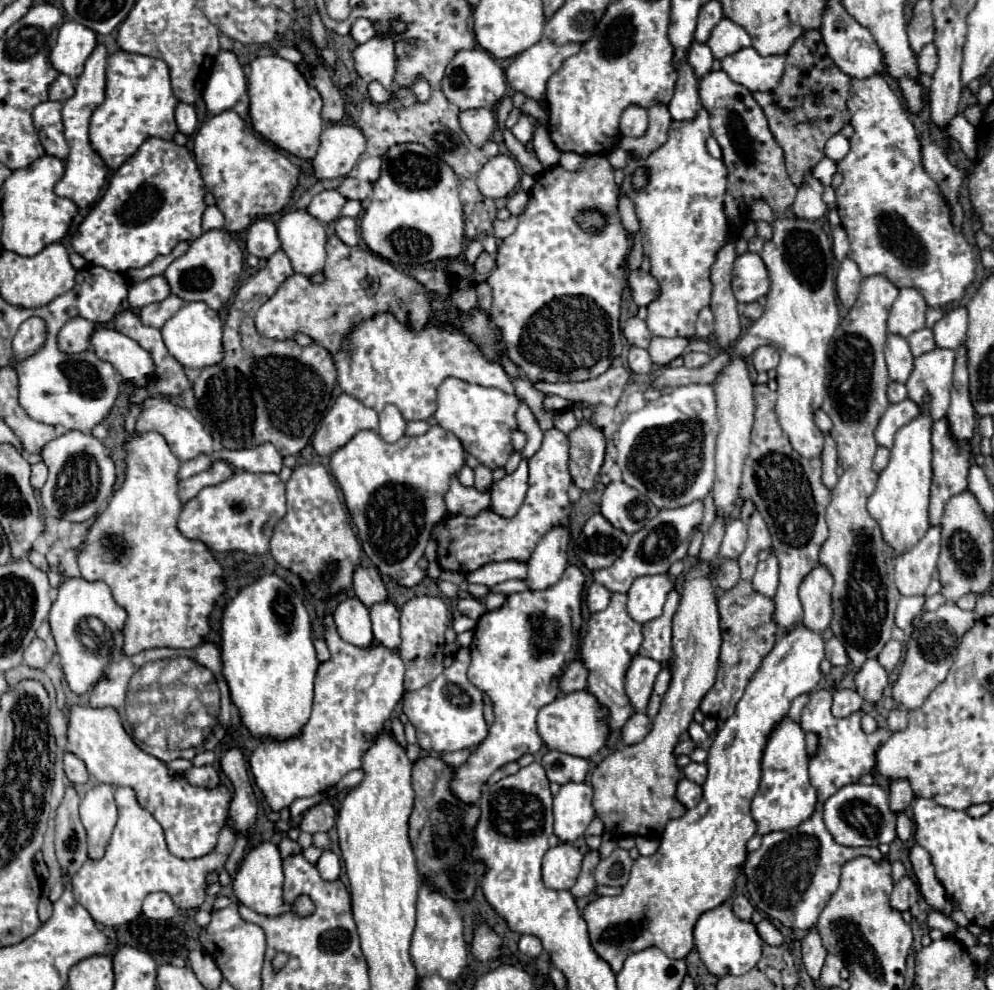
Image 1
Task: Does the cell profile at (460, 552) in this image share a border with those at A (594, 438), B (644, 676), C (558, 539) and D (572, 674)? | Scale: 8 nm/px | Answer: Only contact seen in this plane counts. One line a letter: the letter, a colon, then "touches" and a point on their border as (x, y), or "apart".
A: touches (568, 458)
B: apart
C: touches (543, 536)
D: apart

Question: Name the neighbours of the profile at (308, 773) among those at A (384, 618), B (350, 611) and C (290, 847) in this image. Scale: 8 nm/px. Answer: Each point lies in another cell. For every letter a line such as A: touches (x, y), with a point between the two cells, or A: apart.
A: touches (383, 646)
B: touches (346, 640)
C: apart

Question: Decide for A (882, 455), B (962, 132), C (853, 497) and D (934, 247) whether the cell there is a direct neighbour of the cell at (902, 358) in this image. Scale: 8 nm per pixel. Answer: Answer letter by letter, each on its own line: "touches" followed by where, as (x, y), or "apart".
A: apart
B: apart
C: touches (885, 358)
D: apart

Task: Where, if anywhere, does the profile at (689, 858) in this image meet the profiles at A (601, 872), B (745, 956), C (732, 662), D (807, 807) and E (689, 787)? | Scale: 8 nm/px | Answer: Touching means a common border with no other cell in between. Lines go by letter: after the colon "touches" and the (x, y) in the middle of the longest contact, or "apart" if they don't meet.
A: touches (629, 874)
B: touches (700, 916)
C: touches (750, 679)
D: touches (760, 773)
E: touches (701, 799)

